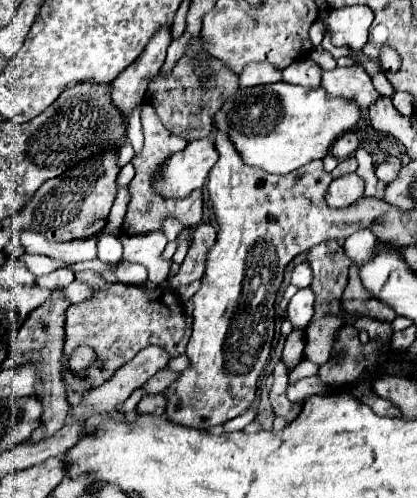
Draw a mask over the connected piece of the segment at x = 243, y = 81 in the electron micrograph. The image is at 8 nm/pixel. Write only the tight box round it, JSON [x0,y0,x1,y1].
[239,63,281,87]

